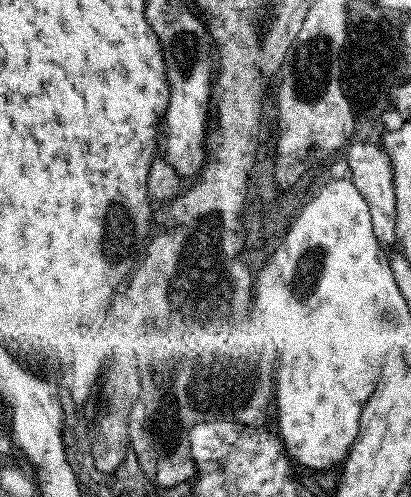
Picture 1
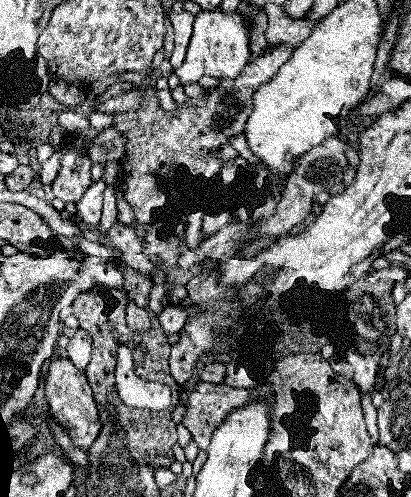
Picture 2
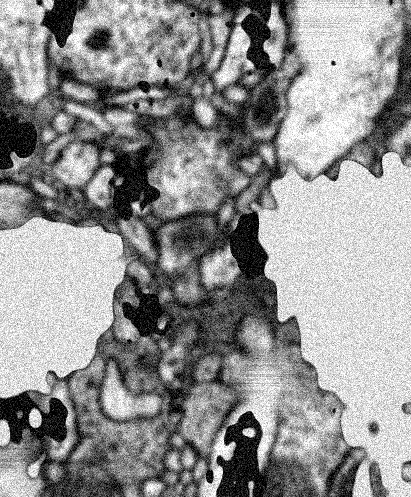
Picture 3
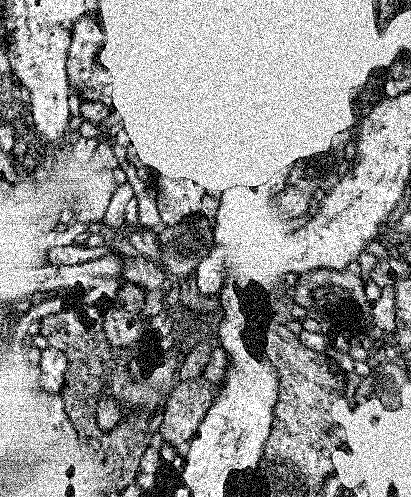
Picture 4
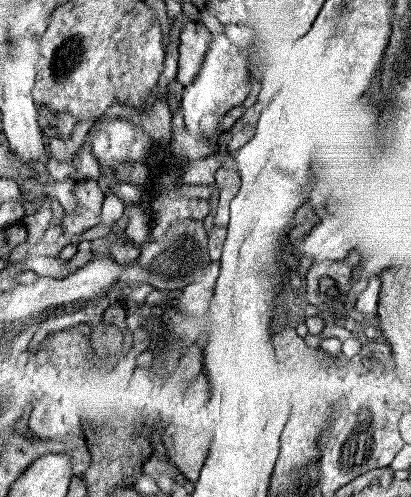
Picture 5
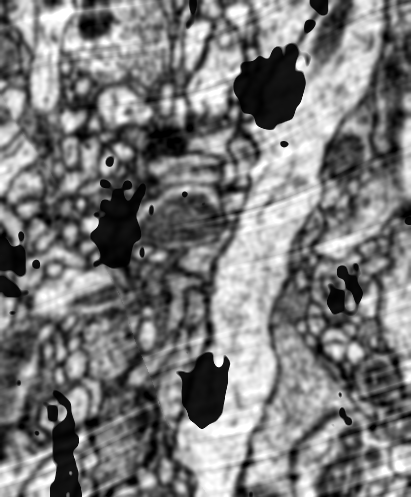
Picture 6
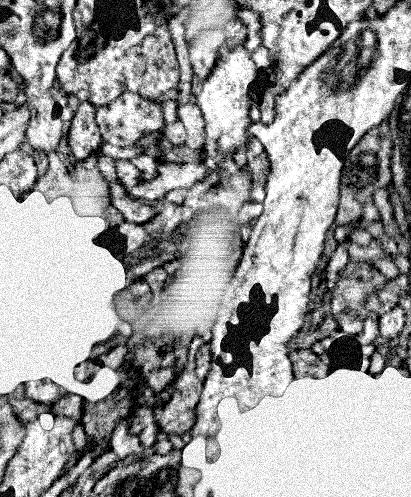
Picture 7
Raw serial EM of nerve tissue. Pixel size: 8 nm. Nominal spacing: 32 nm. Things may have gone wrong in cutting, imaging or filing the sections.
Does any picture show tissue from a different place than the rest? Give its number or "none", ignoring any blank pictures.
1

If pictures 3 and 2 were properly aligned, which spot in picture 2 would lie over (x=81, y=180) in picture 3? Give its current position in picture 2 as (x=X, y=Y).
(x=77, y=196)

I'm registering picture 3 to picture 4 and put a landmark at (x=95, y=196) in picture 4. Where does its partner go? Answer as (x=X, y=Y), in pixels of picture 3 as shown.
(x=78, y=165)

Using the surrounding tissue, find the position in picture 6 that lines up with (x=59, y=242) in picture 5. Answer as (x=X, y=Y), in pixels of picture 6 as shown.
(x=80, y=235)

